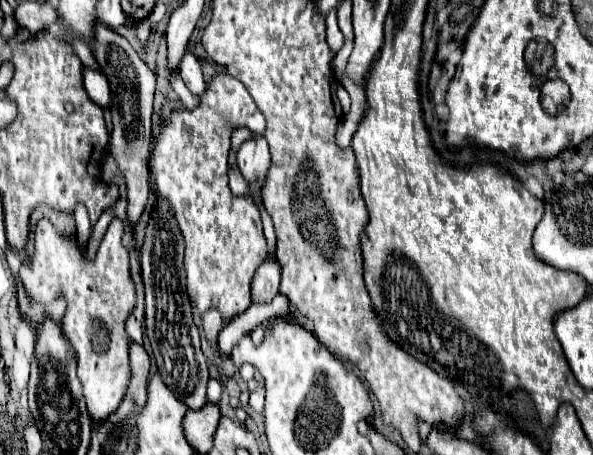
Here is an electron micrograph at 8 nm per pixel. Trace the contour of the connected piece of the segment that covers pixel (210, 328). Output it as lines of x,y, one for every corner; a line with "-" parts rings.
206,312
202,316
202,332
206,336
206,340
210,342
212,348
216,348
216,338
218,338
218,332
224,328
224,322
220,320
220,314
216,312

